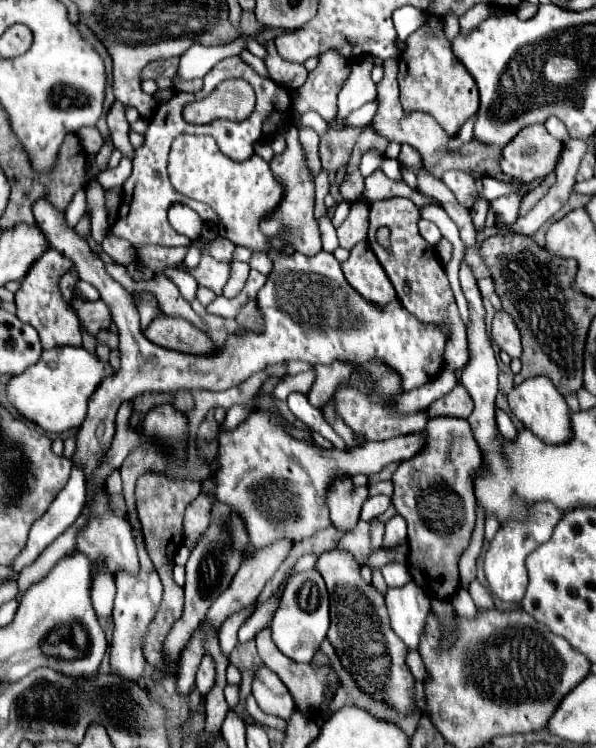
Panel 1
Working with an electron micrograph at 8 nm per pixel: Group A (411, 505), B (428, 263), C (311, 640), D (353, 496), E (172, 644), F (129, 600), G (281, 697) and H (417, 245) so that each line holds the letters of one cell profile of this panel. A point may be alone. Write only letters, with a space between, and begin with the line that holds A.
A
B H
C
D
E
F
G

